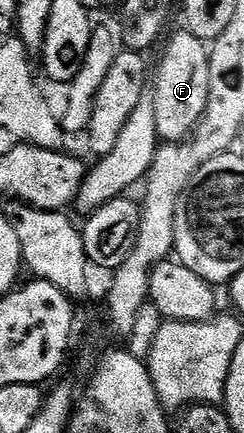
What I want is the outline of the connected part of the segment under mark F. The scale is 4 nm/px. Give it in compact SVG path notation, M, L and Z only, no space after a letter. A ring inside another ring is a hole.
M189 32L174 34L162 59L158 62L158 75L152 78L152 93L156 104L156 132L163 143L179 142L194 131L194 125L208 108L208 76L210 52L207 43Z

